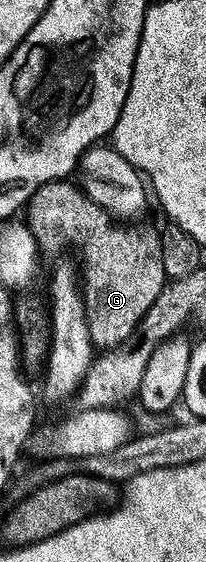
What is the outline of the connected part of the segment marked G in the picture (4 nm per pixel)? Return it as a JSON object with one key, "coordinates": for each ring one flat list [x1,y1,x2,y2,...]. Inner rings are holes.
{"coordinates":[[70,180,44,184,25,207,25,225,38,242,39,251,58,254,65,246,78,246,82,253,80,263,80,285,83,302,86,305,87,324,93,345,98,348,119,346,140,324,144,312,152,308,156,296,166,287,168,277,161,263,161,240,159,231,142,224,126,224,117,221,107,210,100,209,83,192,81,185]]}

